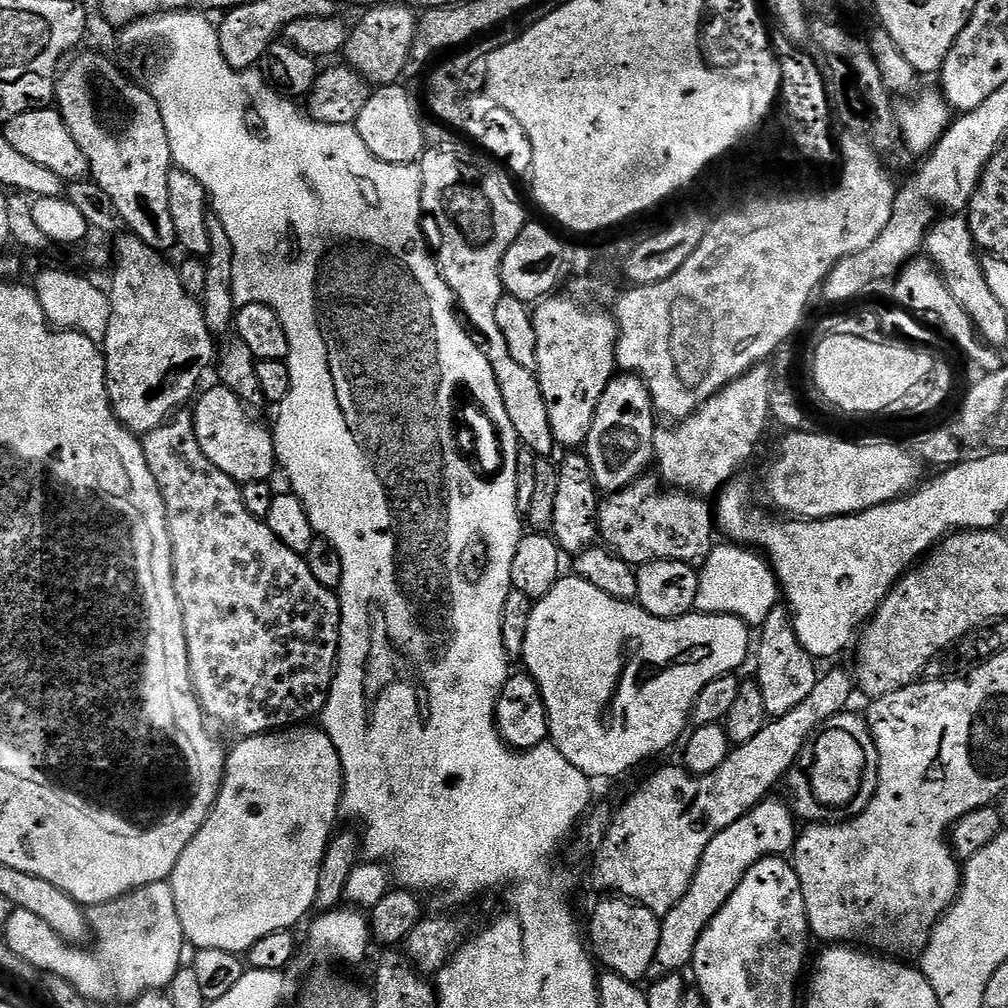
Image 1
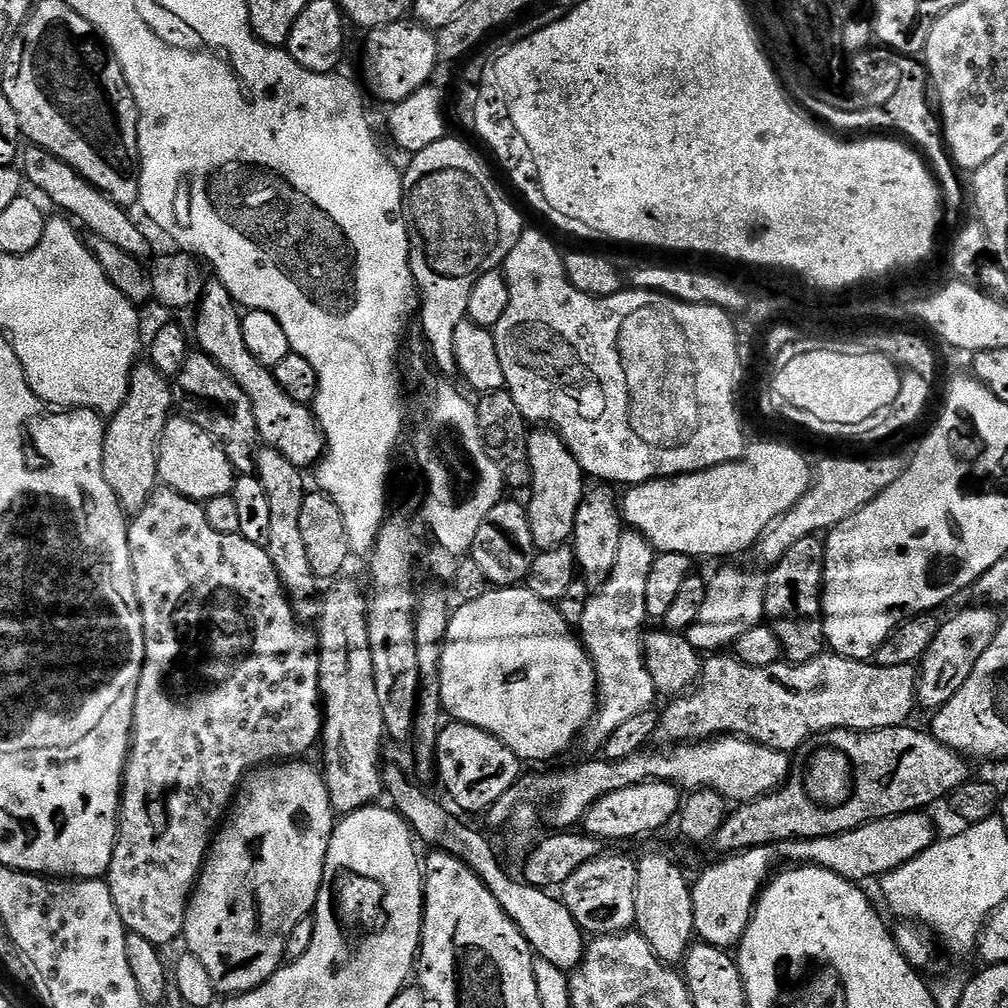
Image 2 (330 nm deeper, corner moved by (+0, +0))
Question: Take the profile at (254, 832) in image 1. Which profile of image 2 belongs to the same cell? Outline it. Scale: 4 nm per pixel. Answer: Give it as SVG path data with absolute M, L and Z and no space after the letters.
M297 758L287 762L273 762L249 771L239 785L234 803L231 805L222 827L217 831L211 848L208 849L208 857L204 860L204 867L200 869L196 886L188 898L182 940L183 943L188 943L186 945L187 951L194 953L202 961L202 966L206 966L207 972L210 973L210 982L214 982L217 993L221 997L241 996L243 992L249 992L264 985L285 963L284 951L286 950L286 942L290 938L290 930L294 930L294 926L298 926L298 922L302 922L302 918L309 916L316 907L316 899L320 893L322 878L324 877L326 850L334 827L334 813L321 769L319 767L311 768L310 765L303 764L304 762L303 759Z

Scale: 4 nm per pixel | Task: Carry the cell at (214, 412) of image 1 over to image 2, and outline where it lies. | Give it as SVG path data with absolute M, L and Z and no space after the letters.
M176 414L169 419L160 439L158 476L163 487L173 488L186 498L203 502L229 495L232 485L236 483L237 473L226 450L210 433L187 420L185 416Z

